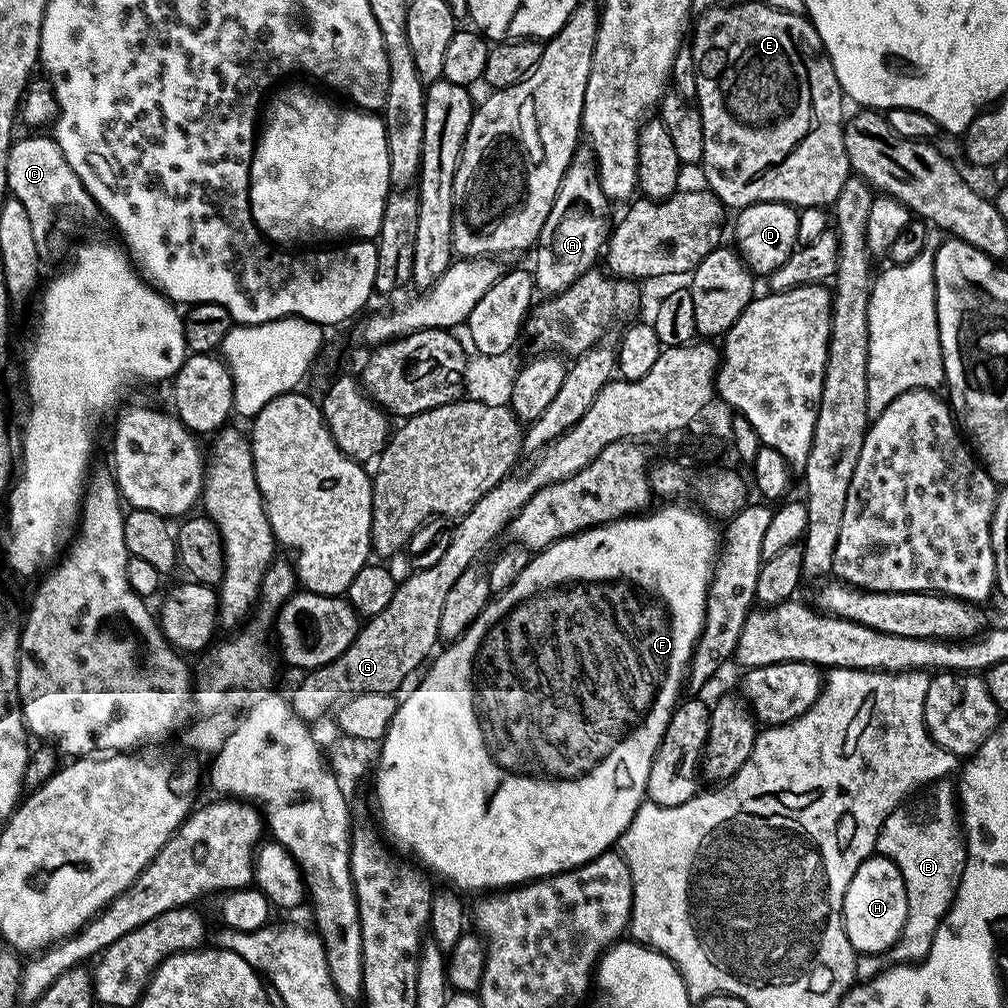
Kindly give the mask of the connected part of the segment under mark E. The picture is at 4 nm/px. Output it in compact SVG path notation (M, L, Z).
M766 2L760 4L736 4L733 8L712 8L700 16L696 24L696 33L692 36L690 47L696 55L697 94L695 107L700 113L702 122L702 138L704 139L704 180L707 191L718 197L728 210L739 210L751 204L762 202L782 202L791 204L793 208L828 208L835 205L842 186L846 186L850 175L850 167L846 146L844 145L845 118L842 114L842 98L840 83L834 74L834 66L828 61L828 53L824 50L822 38L818 38L818 30L807 15L799 12L783 12L774 10Z

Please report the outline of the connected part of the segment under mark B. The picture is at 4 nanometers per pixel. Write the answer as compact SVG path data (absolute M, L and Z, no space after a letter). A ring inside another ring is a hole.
M945 778L935 781L930 791L932 793L928 796L928 813L924 820L911 820L904 810L897 810L890 813L880 828L876 839L876 852L892 859L901 871L908 909L901 936L888 951L881 953L878 959L871 955L861 955L857 959L857 981L874 978L882 971L882 965L918 964L924 960L934 942L938 926L944 921L944 915L950 910L956 897L968 857L968 847L964 845L964 830L960 823L958 788L951 779Z

